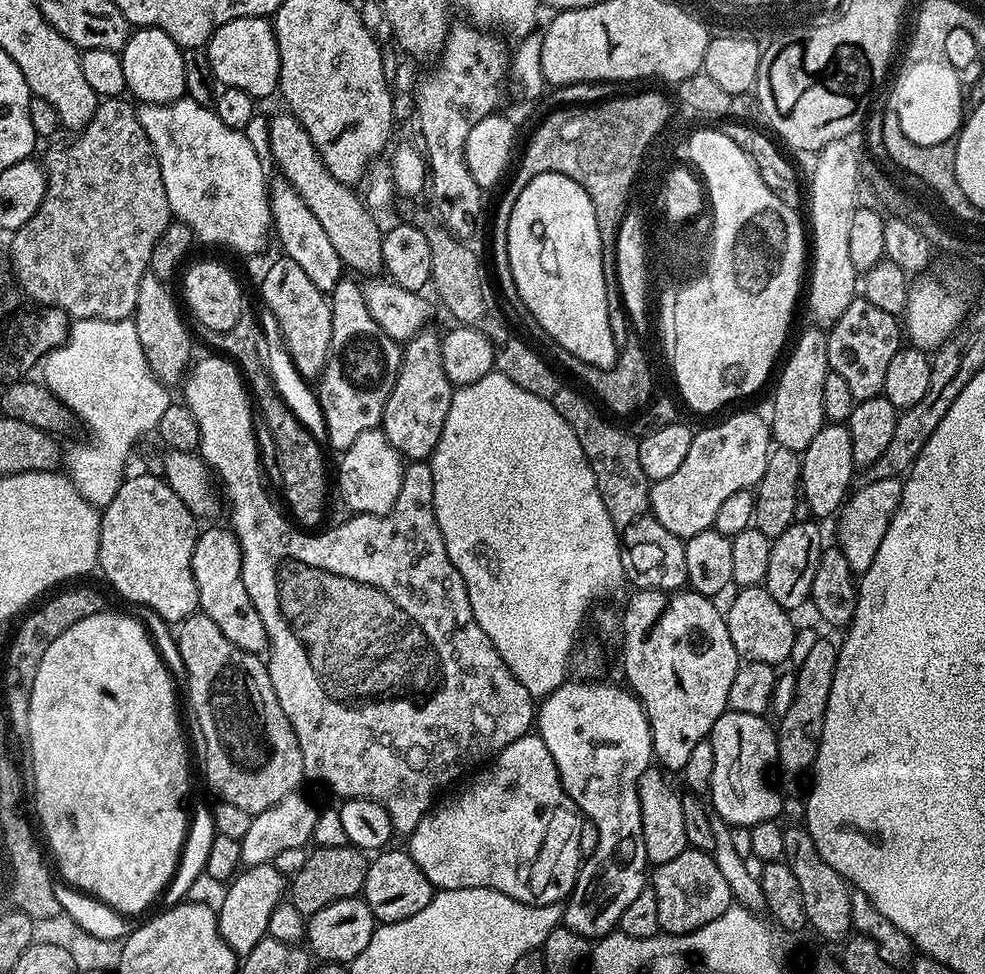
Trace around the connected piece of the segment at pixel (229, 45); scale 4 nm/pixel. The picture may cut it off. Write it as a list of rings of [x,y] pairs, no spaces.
[[[267,16],[234,18],[226,26],[218,26],[206,45],[210,70],[214,70],[217,85],[246,90],[253,98],[275,93],[280,86],[280,55],[278,42]]]

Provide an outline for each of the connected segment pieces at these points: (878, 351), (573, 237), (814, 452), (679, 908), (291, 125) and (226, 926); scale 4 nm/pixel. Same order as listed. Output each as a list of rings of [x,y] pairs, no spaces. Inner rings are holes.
[[[857,298],[842,310],[842,318],[828,329],[828,367],[834,374],[839,374],[850,389],[853,401],[881,395],[886,382],[886,369],[890,358],[902,346],[902,324],[897,317],[886,314],[874,302]]]
[[[546,173],[534,177],[529,184],[518,194],[514,206],[510,210],[508,229],[506,230],[506,246],[510,254],[510,274],[514,274],[514,286],[518,290],[518,298],[530,310],[531,314],[538,320],[538,325],[546,332],[549,340],[557,343],[558,346],[570,350],[570,354],[582,359],[592,366],[610,368],[615,364],[618,353],[618,341],[610,330],[610,314],[606,310],[606,279],[602,278],[602,238],[598,234],[597,219],[595,218],[594,206],[591,205],[590,196],[573,178],[563,174]]]
[[[828,422],[814,437],[814,442],[806,446],[800,462],[800,491],[803,503],[813,512],[811,515],[835,517],[844,507],[844,501],[850,495],[852,472],[857,471],[854,462],[854,450],[850,447],[850,434],[840,422]]]
[[[687,847],[678,858],[670,858],[670,862],[655,865],[650,876],[650,887],[658,898],[658,922],[660,932],[677,936],[698,930],[706,926],[706,922],[714,922],[734,901],[730,886],[726,886],[726,878],[722,878],[722,870],[718,870],[718,862],[710,852],[703,852],[694,847]]]
[[[281,110],[277,116],[273,115],[271,117],[269,136],[273,165],[276,168],[280,167],[279,175],[292,184],[294,190],[298,190],[302,202],[306,202],[306,206],[310,206],[314,218],[318,218],[318,222],[322,222],[322,230],[326,230],[327,236],[330,237],[330,243],[338,253],[338,258],[344,263],[345,269],[352,271],[353,268],[354,271],[361,272],[361,277],[364,278],[375,277],[384,267],[382,260],[384,232],[382,227],[380,228],[379,222],[372,217],[375,215],[370,211],[368,205],[364,203],[357,193],[356,196],[352,193],[355,191],[349,185],[338,182],[338,178],[334,178],[334,174],[330,174],[330,170],[326,170],[326,166],[310,138],[310,134],[304,129],[302,122],[298,122],[298,118],[292,116],[291,112]]]
[[[275,863],[259,864],[253,868],[245,867],[227,888],[224,901],[218,904],[220,933],[237,957],[243,958],[268,935],[270,914],[274,914],[274,910],[286,896],[286,878],[276,869]]]

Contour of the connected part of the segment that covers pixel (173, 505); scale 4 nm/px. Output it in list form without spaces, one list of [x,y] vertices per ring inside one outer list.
[[[151,474],[129,475],[120,485],[118,494],[100,512],[100,559],[99,571],[104,571],[106,579],[120,596],[133,600],[133,605],[153,608],[162,619],[172,626],[179,625],[187,616],[193,616],[199,609],[198,586],[194,582],[192,559],[198,535],[197,517],[174,494],[168,481]]]

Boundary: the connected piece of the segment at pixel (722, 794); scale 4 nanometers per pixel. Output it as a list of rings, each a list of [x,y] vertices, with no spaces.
[[[726,711],[720,715],[718,722],[714,722],[712,727],[711,741],[714,746],[714,778],[712,779],[712,786],[710,789],[710,797],[712,796],[712,804],[710,808],[715,815],[722,817],[725,822],[732,828],[753,828],[758,822],[766,822],[767,820],[776,820],[781,815],[782,796],[772,789],[772,784],[768,781],[768,771],[777,767],[778,761],[776,758],[776,728],[773,725],[768,725],[767,719],[763,715],[756,715],[754,713],[738,713],[734,711]]]

